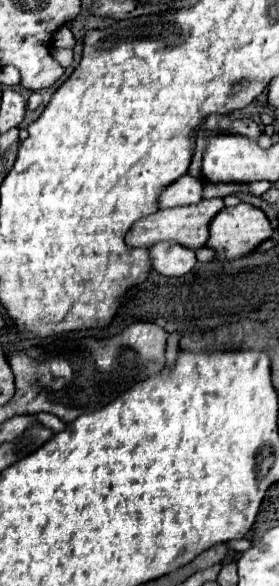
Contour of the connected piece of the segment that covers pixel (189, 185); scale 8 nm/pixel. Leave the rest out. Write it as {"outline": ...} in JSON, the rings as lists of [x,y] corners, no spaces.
{"outline":[[[184,174],[180,180],[170,184],[160,196],[160,208],[188,206],[202,200],[202,180]]]}

